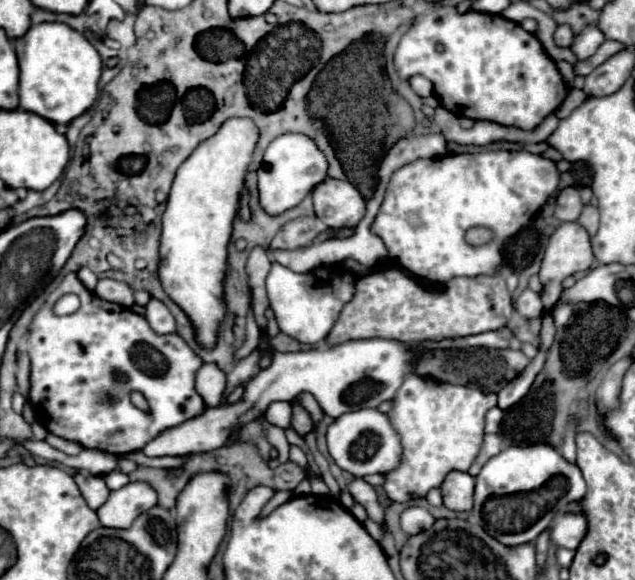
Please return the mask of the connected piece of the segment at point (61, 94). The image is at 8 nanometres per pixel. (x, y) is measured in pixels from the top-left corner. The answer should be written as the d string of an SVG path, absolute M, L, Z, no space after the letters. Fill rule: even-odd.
M66 23L32 25L24 37L16 39L16 55L20 65L20 107L32 111L52 123L70 123L92 107L98 97L98 79L102 73L102 59L92 43Z

